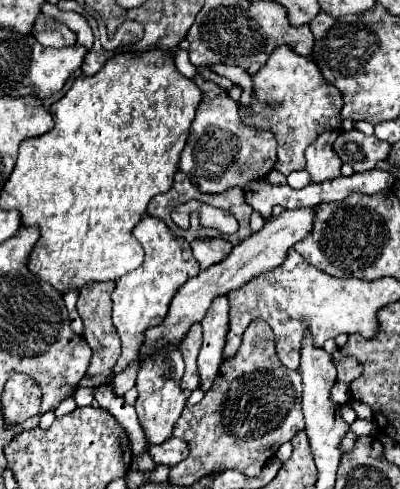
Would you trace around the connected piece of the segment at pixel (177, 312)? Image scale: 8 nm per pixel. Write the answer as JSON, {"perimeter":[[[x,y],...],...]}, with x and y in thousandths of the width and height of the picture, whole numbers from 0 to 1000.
{"perimeter":[[[753,423],[753,427],[738,427],[738,431],[708,431],[703,440],[678,444],[648,476],[633,476],[608,497],[588,501],[583,513],[578,513],[578,521],[568,530],[558,530],[558,538],[543,538],[538,546],[523,546],[523,550],[503,554],[493,566],[473,571],[443,595],[443,603],[433,607],[413,656],[403,665],[378,669],[378,673],[363,677],[363,693],[358,693],[358,706],[348,714],[348,730],[338,738],[328,738],[328,746],[318,746],[318,759],[308,759],[308,763],[298,763],[298,767],[283,771],[278,787],[283,787],[288,808],[308,812],[338,787],[343,759],[348,759],[348,734],[358,726],[388,726],[393,718],[403,718],[418,706],[453,701],[458,689],[468,685],[473,669],[483,661],[493,661],[493,656],[508,656],[508,648],[513,648],[513,640],[518,640],[518,632],[523,632],[523,624],[533,620],[538,607],[568,603],[573,595],[598,591],[608,579],[618,579],[638,562],[698,546],[713,534],[718,513],[738,497],[748,497],[753,489],[763,489],[768,476],[783,468],[783,448],[788,448],[788,423]]]}

